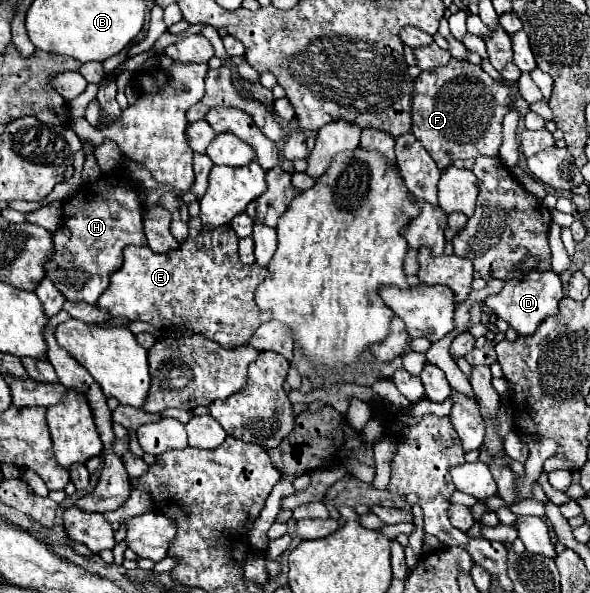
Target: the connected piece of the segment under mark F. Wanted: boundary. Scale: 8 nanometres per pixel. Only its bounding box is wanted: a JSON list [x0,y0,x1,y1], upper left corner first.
[411,57,529,171]

